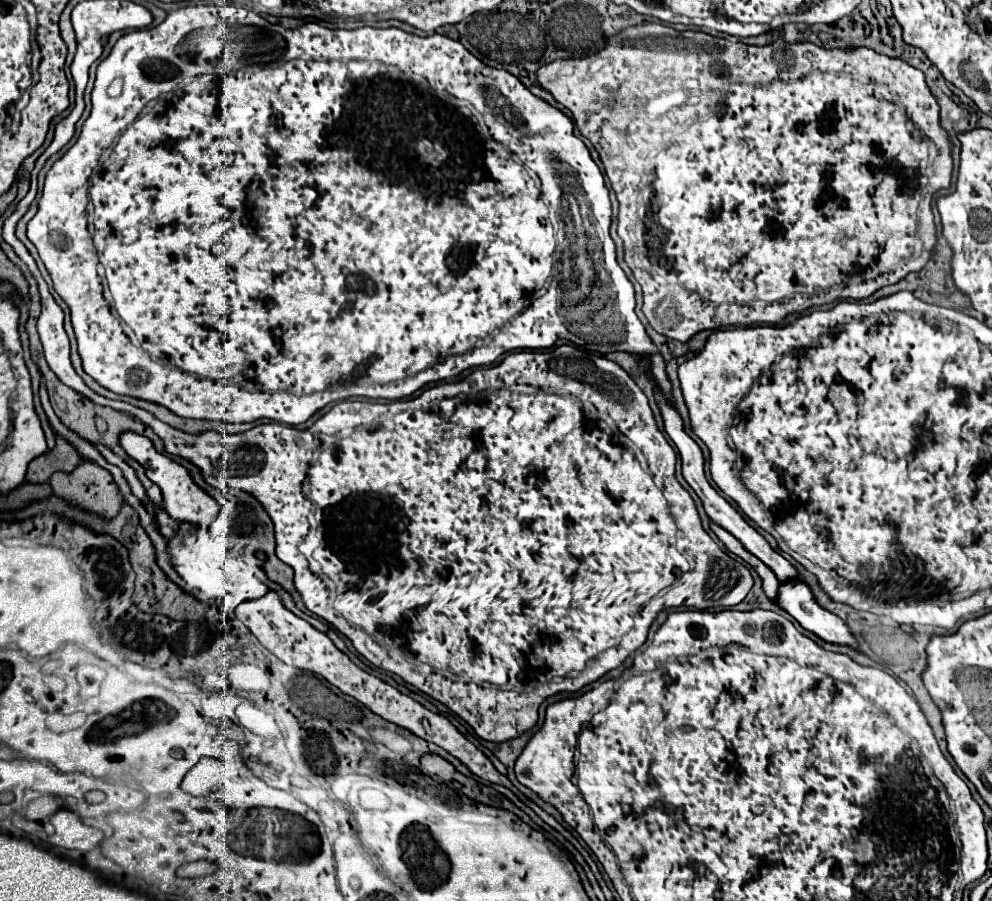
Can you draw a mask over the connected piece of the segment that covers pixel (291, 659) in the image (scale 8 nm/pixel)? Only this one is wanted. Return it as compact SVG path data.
M267 591L261 599L251 599L251 601L243 601L237 609L235 609L237 619L259 639L259 643L263 647L267 647L275 657L279 657L283 663L293 665L297 669L305 669L311 671L323 679L327 679L331 685L339 687L343 693L355 697L359 703L363 703L365 707L369 707L373 713L377 713L379 717L383 717L385 721L391 721L403 729L409 729L411 733L415 733L417 737L423 737L425 741L431 741L443 749L447 749L453 757L461 759L477 777L487 779L491 783L499 783L505 787L513 787L513 783L501 775L493 763L489 761L489 757L485 753L481 753L469 739L465 739L447 717L437 715L429 709L425 709L421 703L417 703L415 699L411 699L409 695L403 695L401 691L397 691L395 687L391 687L389 683L381 681L375 675L365 673L363 669L359 669L343 651L339 651L333 641L317 631L315 627L311 627L307 621L303 621L301 617L297 617L295 613L291 613L289 609L283 607L279 595L275 591Z

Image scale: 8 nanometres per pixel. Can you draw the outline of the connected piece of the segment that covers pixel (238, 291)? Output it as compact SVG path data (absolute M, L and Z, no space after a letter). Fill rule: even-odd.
M187 5L187 7L181 7L181 9L169 11L165 21L161 25L157 25L157 27L137 29L137 31L125 33L115 43L111 53L99 63L95 87L93 87L93 93L91 93L91 101L93 101L93 109L91 109L91 115L89 115L89 119L85 121L85 125L81 129L79 139L65 153L65 157L55 161L55 165L49 169L49 173L45 177L43 195L39 199L39 211L27 223L27 237L37 247L39 257L41 257L43 265L47 267L47 271L49 271L49 275L53 279L55 291L59 293L59 297L71 309L71 323L73 323L73 329L75 329L79 355L83 359L83 369L99 385L103 385L103 387L107 387L107 389L111 389L111 391L115 391L119 395L129 395L129 397L139 397L139 399L159 403L159 405L171 409L173 413L177 413L181 417L215 419L215 421L223 421L223 423L245 423L245 421L255 421L255 419L271 419L271 421L287 423L287 425L299 425L299 423L305 423L315 411L319 411L321 407L325 407L329 403L343 401L343 399L349 399L349 397L391 399L391 401L393 399L402 399L407 395L411 395L411 393L415 393L417 389L425 387L427 383L457 377L459 373L463 373L465 369L471 369L471 367L491 365L499 355L503 355L503 353L507 353L511 349L543 349L543 347L551 347L557 339L565 339L565 341L571 341L575 345L585 347L587 351L595 351L595 353L601 353L601 355L611 353L611 351L629 351L629 353L651 355L651 373L653 373L655 381L659 383L659 387L663 389L663 393L667 397L671 397L671 383L669 383L667 373L665 373L665 361L659 355L657 347L651 343L649 335L645 333L643 323L635 315L635 291L633 291L633 285L625 277L623 269L617 263L613 263L615 243L609 237L609 225L611 225L609 191L603 185L603 175L601 175L599 167L595 165L595 161L591 159L589 149L585 147L585 143L581 139L577 139L573 135L573 123L571 123L571 119L567 115L563 115L557 107L549 105L541 97L535 97L509 71L493 69L493 67L485 65L485 63L477 61L475 55L469 53L459 41L455 41L455 39L451 39L447 35L439 35L439 33L421 37L421 35L415 35L415 33L407 33L407 31L403 31L399 27L359 27L359 29L351 29L351 31L347 31L347 29L329 29L329 27L317 23L317 21L305 23L305 25L301 25L297 29L285 29L281 25L273 25L273 23L265 21L261 15L257 15L253 11L247 11L247 9L235 7L235 5ZM319 59L335 59L335 61L339 61L339 59L379 59L381 63L393 65L393 67L399 67L399 69L393 71L393 83L375 83L373 75L365 75L365 71L361 71L361 63L335 63L335 61L319 61ZM405 107L419 107L419 111L423 111L423 115L425 115L425 121L423 121L421 115L409 115L409 111L405 111ZM495 127L499 127L499 133L503 131L505 135L509 135L509 141L507 141L509 145L507 143L497 143L493 139L493 129ZM88 188L94 205L93 227L88 227L87 222ZM569 199L587 199L591 213L595 213L593 225L595 225L595 231L597 231L597 243L601 243L601 247L605 247L605 261L601 263L601 247L595 247L593 253L591 253L591 259L589 259L593 273L587 273L583 277L579 273L577 275L565 275L563 261L555 261L555 277L559 279L557 287L543 289L543 283L547 279L551 279L551 275L553 275L553 253L555 253L555 249L557 251L567 251L567 255L569 255L569 231L565 231L563 217L559 217L559 215L563 215L563 203L567 203Z

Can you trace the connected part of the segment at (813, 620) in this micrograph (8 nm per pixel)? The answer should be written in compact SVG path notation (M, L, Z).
M791 579L789 583L779 583L777 605L785 609L799 625L829 643L853 645L857 649L855 637L849 627L833 613L825 611L811 595L809 587L801 579Z

